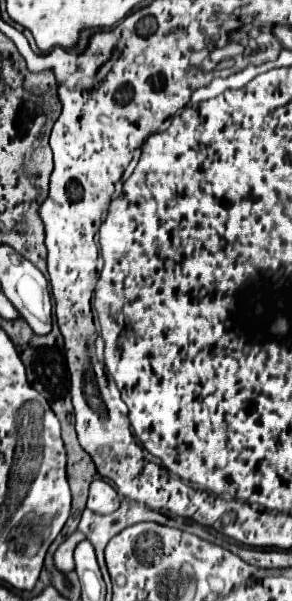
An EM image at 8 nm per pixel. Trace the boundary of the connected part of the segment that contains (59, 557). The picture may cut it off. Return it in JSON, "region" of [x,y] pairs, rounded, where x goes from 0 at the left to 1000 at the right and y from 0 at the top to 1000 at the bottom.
{"region":[[[253,884],[192,917],[185,923],[185,933],[192,933],[192,943],[212,950],[212,953],[233,953],[253,947],[253,910],[288,900],[295,890],[281,884]]]}

